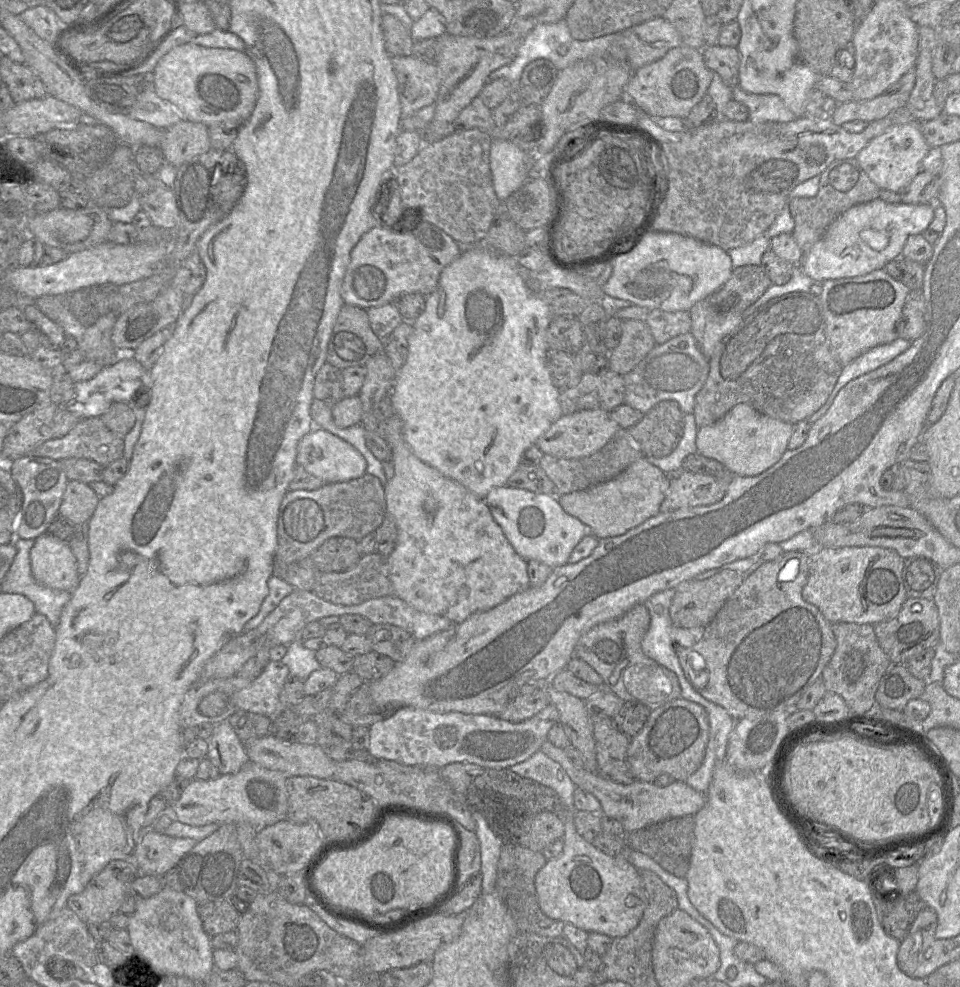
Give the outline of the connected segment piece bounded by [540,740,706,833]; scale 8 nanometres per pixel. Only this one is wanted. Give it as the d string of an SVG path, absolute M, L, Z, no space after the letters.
M548 740L542 744L540 751L563 767L576 788L594 795L602 806L602 813L617 819L626 833L638 831L664 820L695 815L706 803L706 794L696 791L685 781L675 781L666 787L642 780L635 780L631 784L621 784L605 779L598 773L591 773L584 767L574 765L564 749L554 746Z

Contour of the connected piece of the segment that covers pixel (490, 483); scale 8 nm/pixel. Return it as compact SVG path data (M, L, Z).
M483 245L464 248L460 256L442 270L436 289L425 297L425 310L416 320L409 321L413 329L409 337L408 356L390 390L391 404L402 421L405 442L414 455L484 499L493 488L506 485L508 478L520 465L522 453L536 444L539 437L563 415L559 401L561 391L552 383L546 365L548 346L545 336L553 314L548 304L527 287L516 258L499 255Z

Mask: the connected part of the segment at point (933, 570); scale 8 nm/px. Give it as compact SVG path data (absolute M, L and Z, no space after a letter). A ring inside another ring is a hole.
M923 556L904 559L903 582L907 597L933 599L942 570Z

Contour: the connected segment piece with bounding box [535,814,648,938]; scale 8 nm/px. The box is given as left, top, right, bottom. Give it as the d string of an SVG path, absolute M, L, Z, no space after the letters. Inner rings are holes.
M562 814L562 820L565 827L563 836L563 851L558 857L548 860L535 877L535 888L541 910L551 919L564 922L565 924L572 924L585 930L586 932L597 932L608 935L611 938L620 938L626 936L637 927L648 904L647 893L645 891L639 870L628 861L625 854L609 856L598 850L590 842L586 841L576 830L573 814Z

